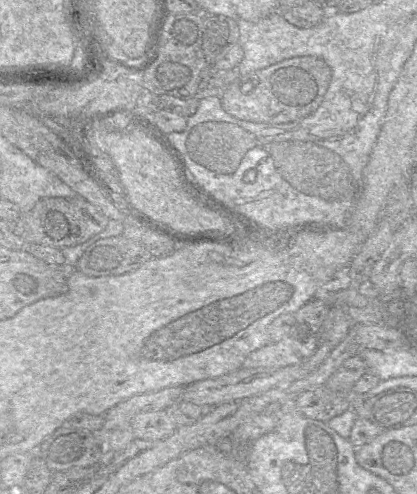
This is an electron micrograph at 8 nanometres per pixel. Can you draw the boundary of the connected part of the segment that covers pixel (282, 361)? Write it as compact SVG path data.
M293 335L278 342L268 343L253 352L244 360L242 367L285 367L296 365L311 357L318 346L316 335L307 339L297 339Z

